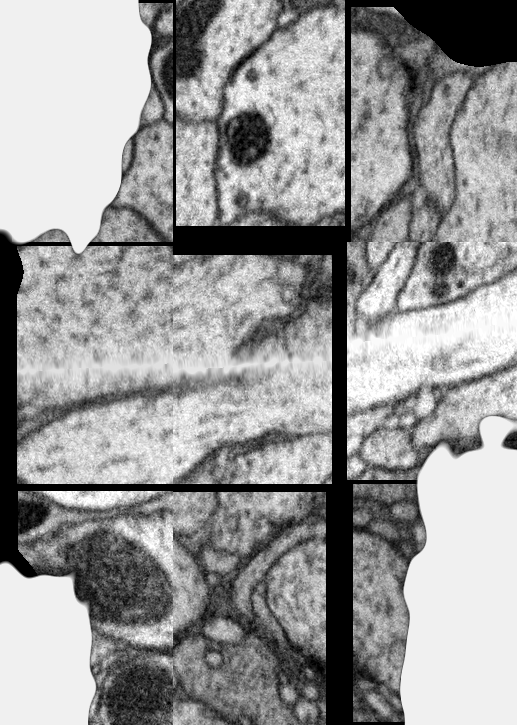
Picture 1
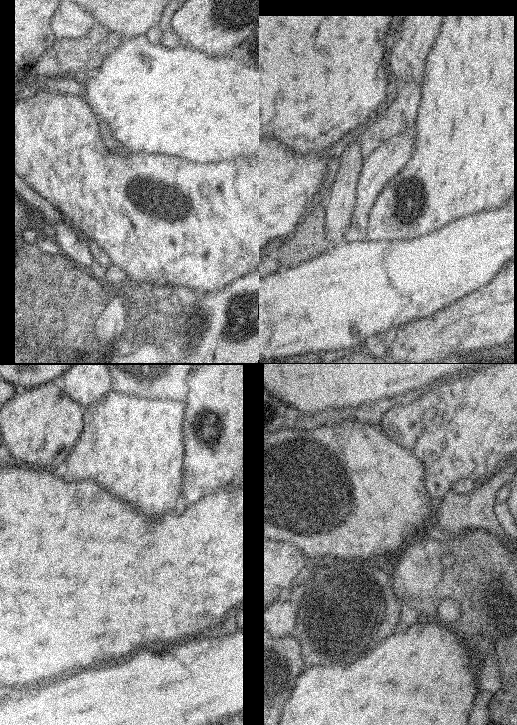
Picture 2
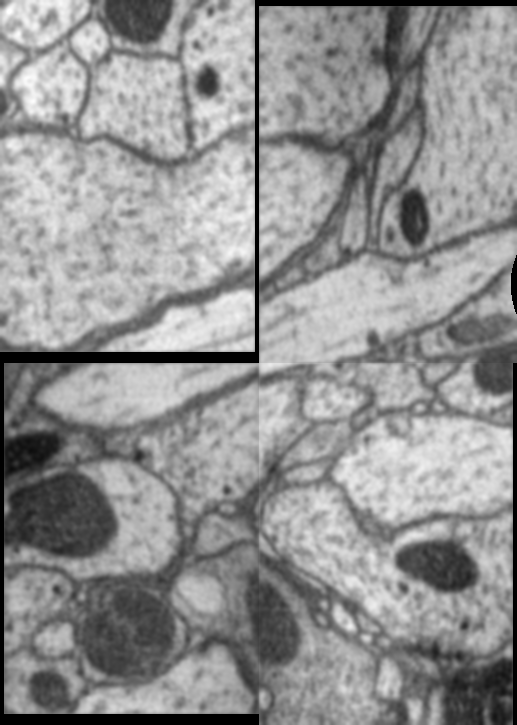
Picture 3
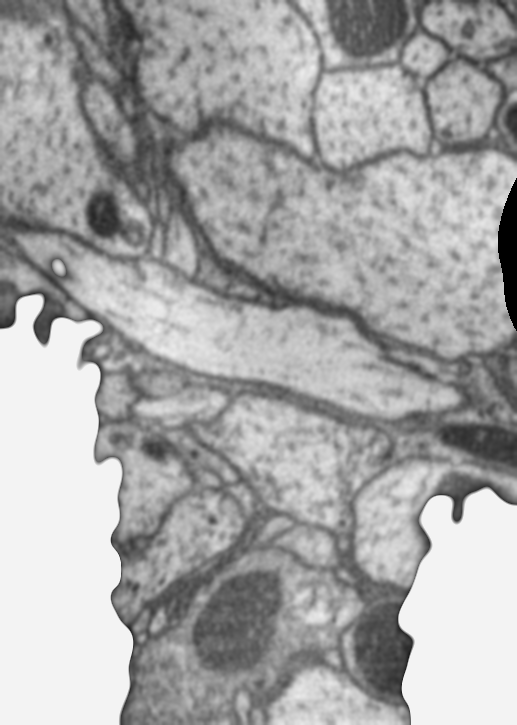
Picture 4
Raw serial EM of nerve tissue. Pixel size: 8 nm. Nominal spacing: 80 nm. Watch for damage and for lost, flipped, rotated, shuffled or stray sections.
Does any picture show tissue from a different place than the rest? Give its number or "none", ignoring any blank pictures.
none

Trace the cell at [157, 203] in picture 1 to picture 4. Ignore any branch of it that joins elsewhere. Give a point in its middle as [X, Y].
[359, 114]

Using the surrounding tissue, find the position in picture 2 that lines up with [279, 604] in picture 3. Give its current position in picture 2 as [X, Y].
[511, 586]

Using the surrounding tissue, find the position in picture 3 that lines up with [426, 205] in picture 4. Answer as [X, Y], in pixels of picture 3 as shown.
[82, 183]

